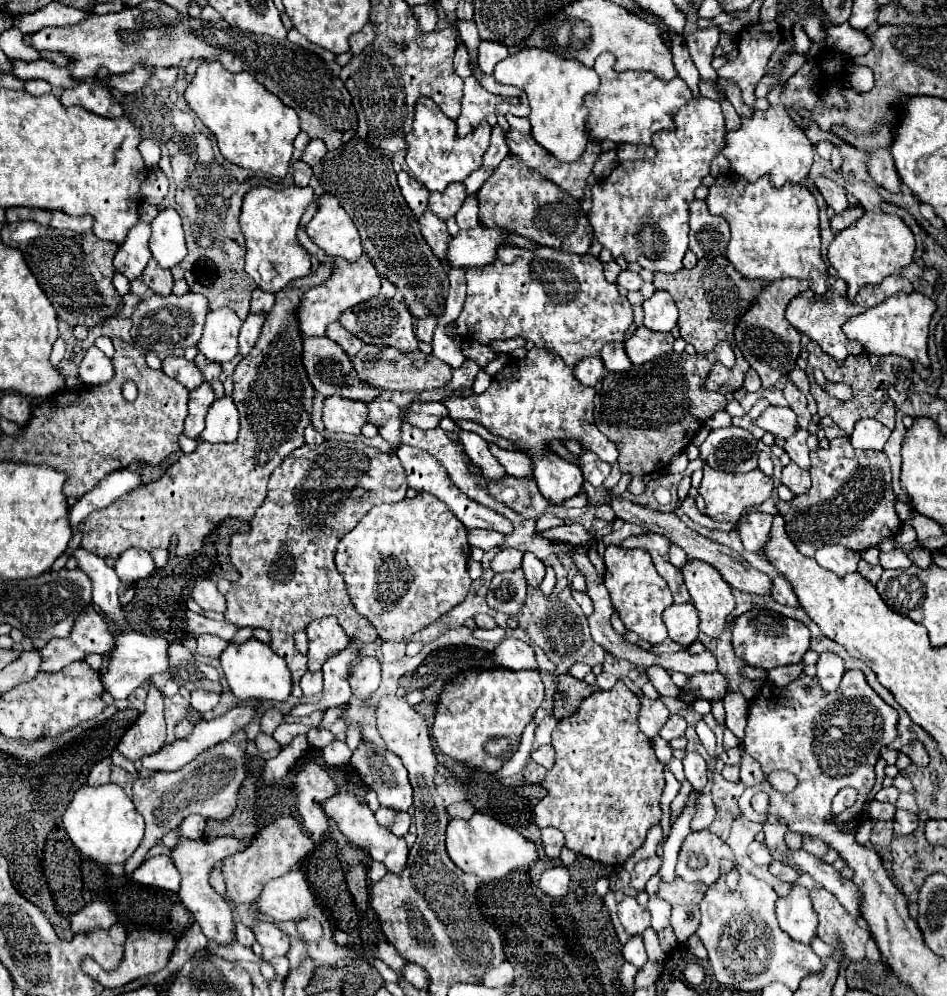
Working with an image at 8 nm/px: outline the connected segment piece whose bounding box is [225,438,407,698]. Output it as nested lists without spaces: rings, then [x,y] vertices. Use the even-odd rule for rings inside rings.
[[[325,440],[319,446],[301,446],[291,452],[271,474],[269,478],[269,492],[265,502],[255,512],[253,520],[249,522],[249,532],[237,532],[231,536],[229,544],[229,558],[233,566],[239,570],[239,580],[231,586],[225,594],[227,610],[225,620],[233,622],[237,628],[265,628],[271,632],[271,648],[281,656],[291,674],[293,674],[293,696],[301,698],[303,692],[299,688],[299,680],[307,670],[307,656],[303,656],[295,644],[293,634],[305,630],[309,622],[321,616],[339,616],[339,624],[345,632],[361,642],[369,644],[377,640],[375,628],[361,618],[345,590],[345,582],[335,568],[335,550],[337,542],[345,532],[351,532],[357,522],[371,510],[375,504],[383,502],[401,502],[407,492],[407,478],[405,470],[399,464],[395,454],[381,452],[377,448],[365,446],[363,442],[345,442],[345,440]]]

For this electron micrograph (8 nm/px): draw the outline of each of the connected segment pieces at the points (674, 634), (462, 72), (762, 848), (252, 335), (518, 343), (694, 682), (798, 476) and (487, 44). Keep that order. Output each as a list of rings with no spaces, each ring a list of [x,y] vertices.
[[[673,604],[663,612],[663,622],[667,626],[669,640],[689,646],[699,634],[699,616],[693,604]]]
[[[463,44],[457,46],[457,52],[455,52],[453,59],[453,66],[455,72],[461,76],[461,78],[467,78],[471,76],[471,68],[469,68],[469,54],[467,54],[467,48]]]
[[[757,840],[751,842],[747,854],[749,854],[749,858],[751,858],[755,864],[759,864],[759,866],[767,866],[767,864],[771,864],[771,854],[769,854],[765,842],[757,842]]]
[[[265,312],[261,314],[249,314],[249,318],[243,322],[241,326],[241,334],[239,334],[239,352],[243,356],[247,356],[251,352],[251,348],[255,346],[259,334],[261,334],[261,326],[265,324]]]
[[[514,338],[506,341],[495,341],[489,344],[491,348],[498,352],[512,353],[514,350],[525,347],[526,341],[523,338]]]
[[[721,672],[711,674],[693,674],[687,682],[687,686],[681,688],[681,702],[685,706],[691,706],[695,700],[721,700],[725,692],[729,690],[727,678]]]
[[[789,462],[789,464],[783,468],[781,480],[783,480],[783,484],[785,484],[793,494],[803,494],[803,492],[807,492],[809,486],[811,486],[809,472],[801,470],[795,462]]]
[[[481,40],[477,52],[479,52],[479,58],[477,58],[479,68],[481,68],[485,74],[493,74],[493,66],[495,66],[499,60],[503,60],[503,58],[509,56],[509,50],[507,50],[505,46],[501,46],[499,42],[492,40]]]

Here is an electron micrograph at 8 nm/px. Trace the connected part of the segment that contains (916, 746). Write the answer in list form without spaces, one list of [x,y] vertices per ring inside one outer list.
[[[913,740],[913,742],[905,744],[905,746],[901,746],[899,752],[903,752],[905,756],[909,756],[909,760],[913,764],[917,764],[917,766],[927,766],[929,764],[929,754],[927,754],[925,746],[919,740]]]

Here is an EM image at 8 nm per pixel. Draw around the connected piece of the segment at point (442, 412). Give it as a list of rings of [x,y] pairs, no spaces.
[[[413,402],[413,406],[405,410],[405,422],[421,430],[437,428],[439,420],[445,416],[447,416],[447,408],[441,402]]]

